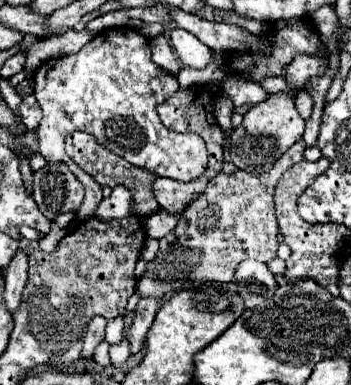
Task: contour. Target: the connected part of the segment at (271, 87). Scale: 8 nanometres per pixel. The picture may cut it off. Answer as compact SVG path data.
M268 77L268 79L264 79L262 81L262 87L268 91L268 93L278 93L278 91L286 91L288 95L294 95L296 97L296 89L290 89L286 83L284 83L284 79L282 77Z

